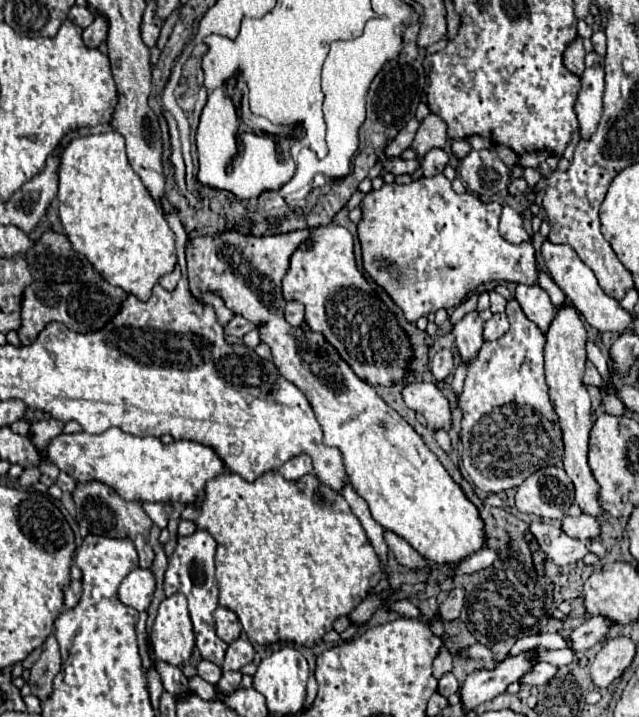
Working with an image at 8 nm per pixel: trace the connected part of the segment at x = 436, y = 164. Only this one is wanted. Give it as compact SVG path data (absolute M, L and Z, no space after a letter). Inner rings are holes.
M430 150L422 160L420 160L420 166L424 170L424 176L436 176L444 170L448 162L448 154L444 150Z

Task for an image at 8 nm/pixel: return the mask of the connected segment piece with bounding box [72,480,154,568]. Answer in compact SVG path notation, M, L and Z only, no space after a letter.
M92 480L86 484L76 484L72 498L76 504L76 522L84 532L96 534L96 536L110 536L110 538L130 538L136 546L136 552L140 558L140 568L152 566L154 550L148 544L152 520L142 510L142 502L128 502L128 500L120 498L110 486L98 482L98 480Z

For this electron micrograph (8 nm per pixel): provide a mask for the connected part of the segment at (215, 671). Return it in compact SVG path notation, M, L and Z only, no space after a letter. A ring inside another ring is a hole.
M202 660L202 662L196 666L196 670L198 670L198 676L200 676L202 680L210 682L210 684L216 684L216 682L220 680L220 674L222 674L222 670L220 670L218 666L214 666L212 662L206 662L206 660Z

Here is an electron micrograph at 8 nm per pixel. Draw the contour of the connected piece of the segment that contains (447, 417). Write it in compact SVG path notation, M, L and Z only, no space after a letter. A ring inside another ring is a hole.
M428 382L408 384L404 386L402 396L408 408L412 408L414 412L420 412L426 418L428 428L432 432L438 432L438 430L450 432L452 428L450 402L436 384L428 384Z

